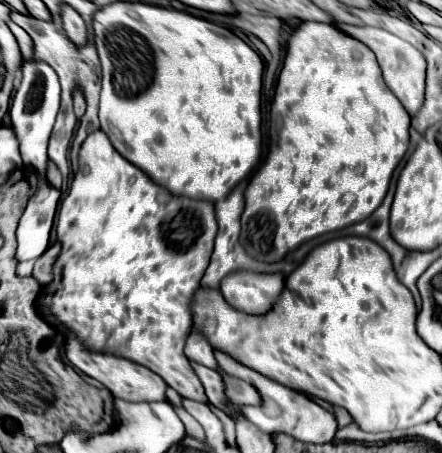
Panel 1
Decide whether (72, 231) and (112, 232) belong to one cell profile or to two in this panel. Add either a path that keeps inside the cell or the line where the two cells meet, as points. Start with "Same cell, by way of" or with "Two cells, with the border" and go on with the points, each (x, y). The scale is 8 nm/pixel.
Same cell, by way of (92, 233)

